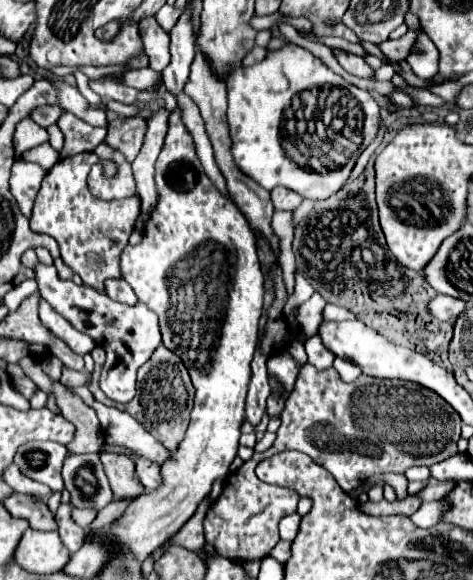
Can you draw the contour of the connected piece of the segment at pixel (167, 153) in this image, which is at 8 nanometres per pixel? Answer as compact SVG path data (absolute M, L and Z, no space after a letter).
M181 108L169 116L169 132L165 146L155 164L155 188L159 200L155 212L145 222L145 234L137 246L127 246L121 254L121 278L135 290L157 316L163 344L175 352L187 366L195 386L195 406L187 434L171 458L161 466L163 484L131 502L125 514L111 526L111 534L133 550L137 560L145 560L163 542L181 530L195 514L199 502L211 492L217 478L229 474L229 466L237 456L241 424L245 422L245 396L251 378L251 360L259 336L259 318L263 312L263 274L257 258L255 234L239 208L225 198L203 172L195 152L195 142L181 120Z

